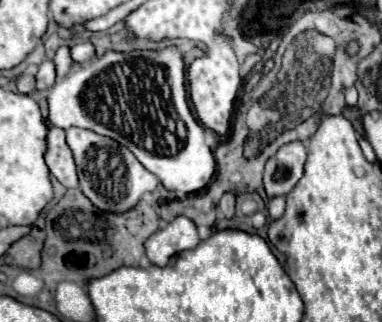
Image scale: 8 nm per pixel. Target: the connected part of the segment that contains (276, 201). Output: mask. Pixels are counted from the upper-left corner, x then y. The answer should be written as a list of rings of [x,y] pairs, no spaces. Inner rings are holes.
[[[276,196],[276,198],[272,198],[270,204],[268,204],[270,218],[272,218],[272,220],[280,218],[280,214],[284,214],[284,206],[286,206],[286,198],[284,198],[284,196]]]

